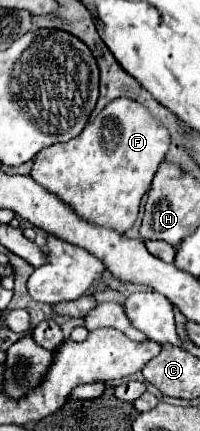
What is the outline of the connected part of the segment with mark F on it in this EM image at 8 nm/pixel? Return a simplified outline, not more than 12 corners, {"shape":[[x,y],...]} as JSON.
{"shape":[[116,98],[30,176],[124,234],[170,136]]}

